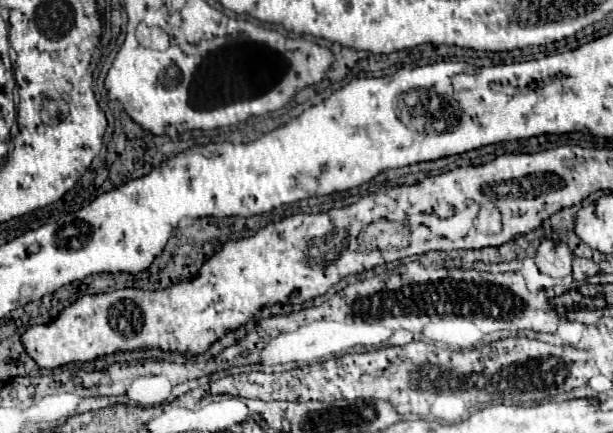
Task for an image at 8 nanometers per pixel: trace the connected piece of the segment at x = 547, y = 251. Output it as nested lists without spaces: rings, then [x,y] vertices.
[[[543,239],[535,253],[535,263],[539,271],[551,277],[571,275],[571,261],[573,261],[571,249],[555,239]]]

